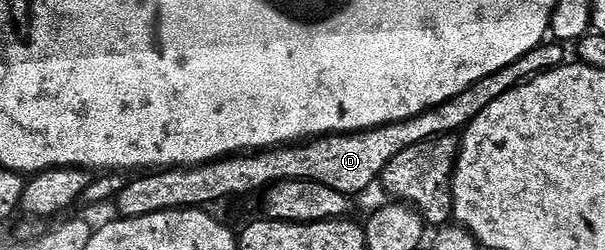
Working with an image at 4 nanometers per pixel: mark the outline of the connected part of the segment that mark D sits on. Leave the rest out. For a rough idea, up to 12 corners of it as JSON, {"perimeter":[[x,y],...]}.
{"perimeter":[[546,41],[421,115],[348,135],[153,169],[120,218],[209,209],[275,183],[358,197],[411,145],[464,132],[566,62]]}

